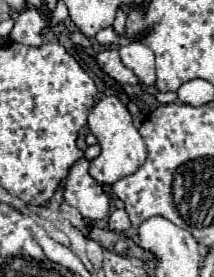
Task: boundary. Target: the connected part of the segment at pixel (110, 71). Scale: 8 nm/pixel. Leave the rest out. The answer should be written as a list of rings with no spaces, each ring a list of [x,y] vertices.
[[[104,49],[104,51],[100,51],[98,57],[96,57],[96,63],[106,75],[116,79],[118,83],[132,83],[132,85],[138,83],[138,77],[130,69],[126,69],[122,65],[122,61],[118,57],[118,49]]]

